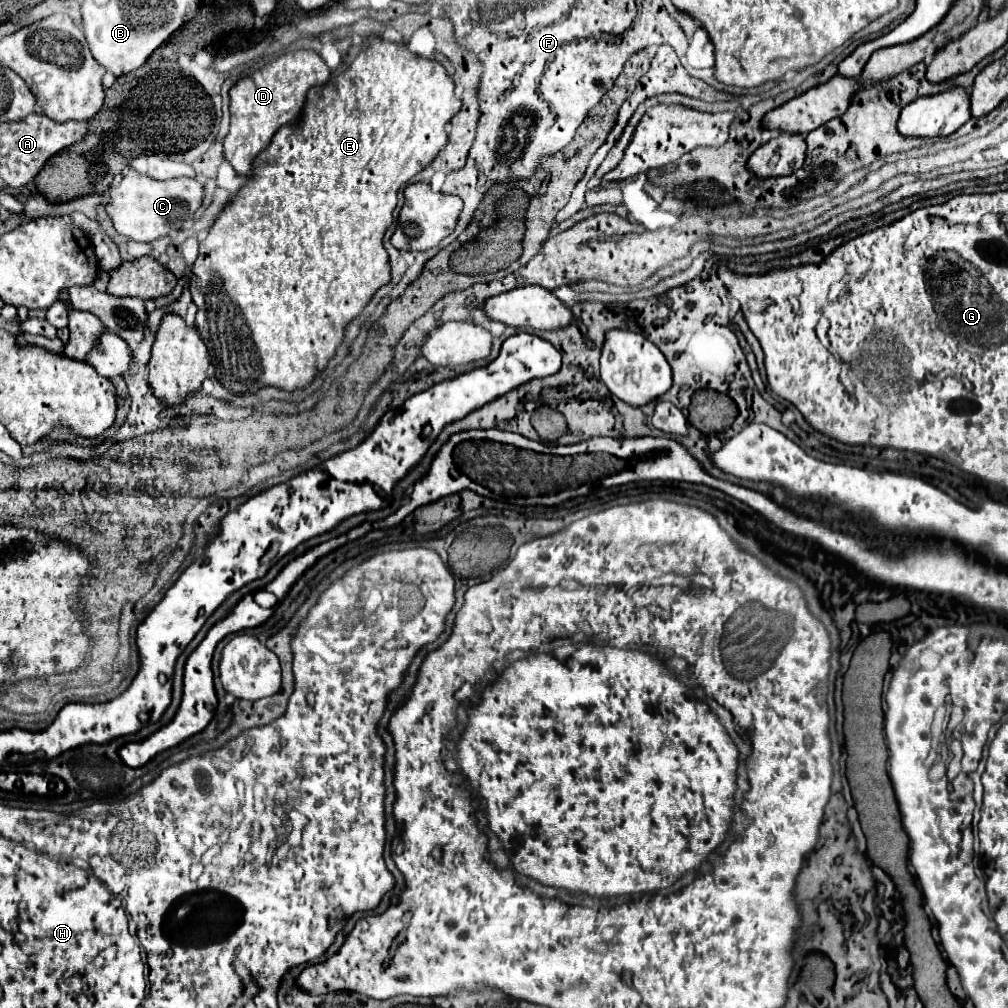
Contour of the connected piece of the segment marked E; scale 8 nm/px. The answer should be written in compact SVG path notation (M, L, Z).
M368 37L362 47L352 45L348 55L342 59L340 67L332 73L326 87L312 89L308 93L300 125L282 127L272 143L256 157L252 179L236 193L230 207L224 209L208 229L208 235L200 243L200 255L192 267L190 293L198 307L196 313L196 329L202 341L208 347L210 363L214 369L214 377L234 395L250 395L260 391L262 387L278 387L284 391L304 389L308 387L320 371L326 369L328 361L334 357L336 349L344 341L346 325L356 319L364 307L370 303L372 295L390 283L390 259L382 245L386 229L392 225L392 213L396 209L398 189L408 183L414 175L418 175L424 167L428 167L442 145L446 143L446 125L448 119L460 109L460 99L454 95L454 81L446 75L444 67L432 59L420 59L410 53L406 45L390 43L380 37Z

